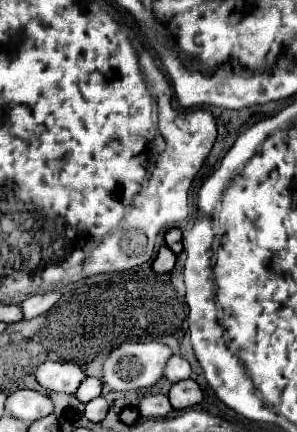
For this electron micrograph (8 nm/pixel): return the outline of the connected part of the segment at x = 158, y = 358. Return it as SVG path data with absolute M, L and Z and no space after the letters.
M126 341L120 347L116 347L116 351L112 351L104 361L102 383L114 391L152 387L164 375L164 367L170 357L172 357L170 347L160 341Z

